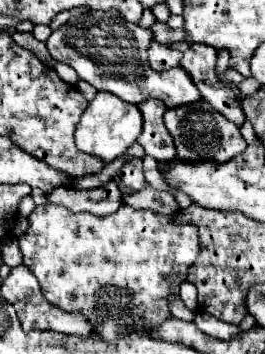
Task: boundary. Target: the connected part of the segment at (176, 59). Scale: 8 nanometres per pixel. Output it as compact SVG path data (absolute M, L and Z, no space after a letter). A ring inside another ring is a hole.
M154 41L148 49L150 53L150 65L156 69L156 71L168 71L172 67L178 67L178 63L182 61L182 51L178 49L172 49L168 45L162 45L158 41Z

